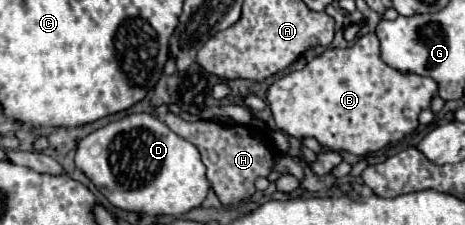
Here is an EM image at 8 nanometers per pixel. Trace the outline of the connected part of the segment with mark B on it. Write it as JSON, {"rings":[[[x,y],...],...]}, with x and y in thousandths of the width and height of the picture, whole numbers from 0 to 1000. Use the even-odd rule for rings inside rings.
{"rings":[[[789,147],[746,218],[703,218],[677,253],[647,316],[630,316],[574,396],[574,458],[587,493],[587,529],[604,582],[626,609],[682,618],[703,671],[742,662],[763,689],[789,689],[815,671],[832,636],[858,627],[897,573],[897,520],[923,476],[927,431],[940,404],[940,369],[927,342],[901,342],[897,324],[858,324],[841,307],[815,253],[815,173],[806,147]]]}

